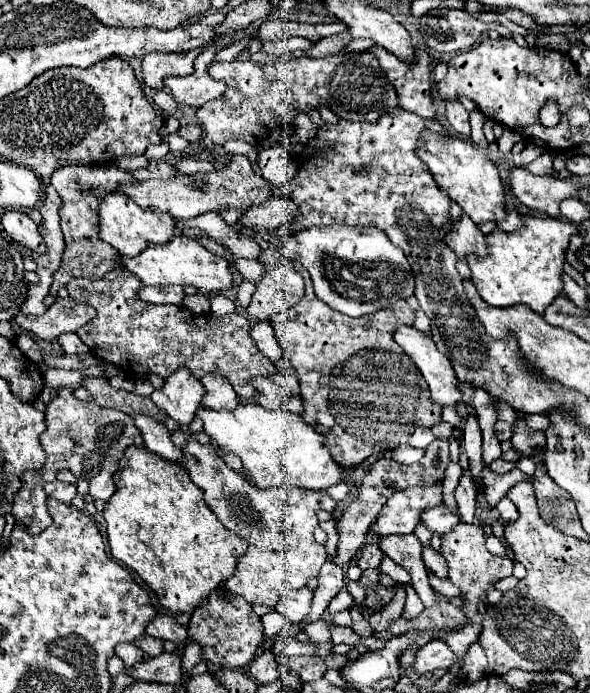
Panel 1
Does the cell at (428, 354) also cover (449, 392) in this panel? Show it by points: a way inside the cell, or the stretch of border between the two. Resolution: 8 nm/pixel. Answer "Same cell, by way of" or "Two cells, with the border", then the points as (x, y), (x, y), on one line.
Same cell, by way of (441, 371)

